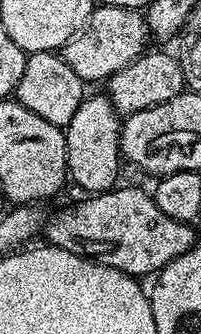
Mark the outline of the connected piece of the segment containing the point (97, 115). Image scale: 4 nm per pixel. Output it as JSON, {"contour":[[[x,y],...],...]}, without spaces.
{"contour":[[[86,95],[75,118],[65,127],[65,167],[70,181],[82,188],[82,193],[107,192],[118,183],[123,157],[121,154],[122,117],[115,110],[108,95]]]}

